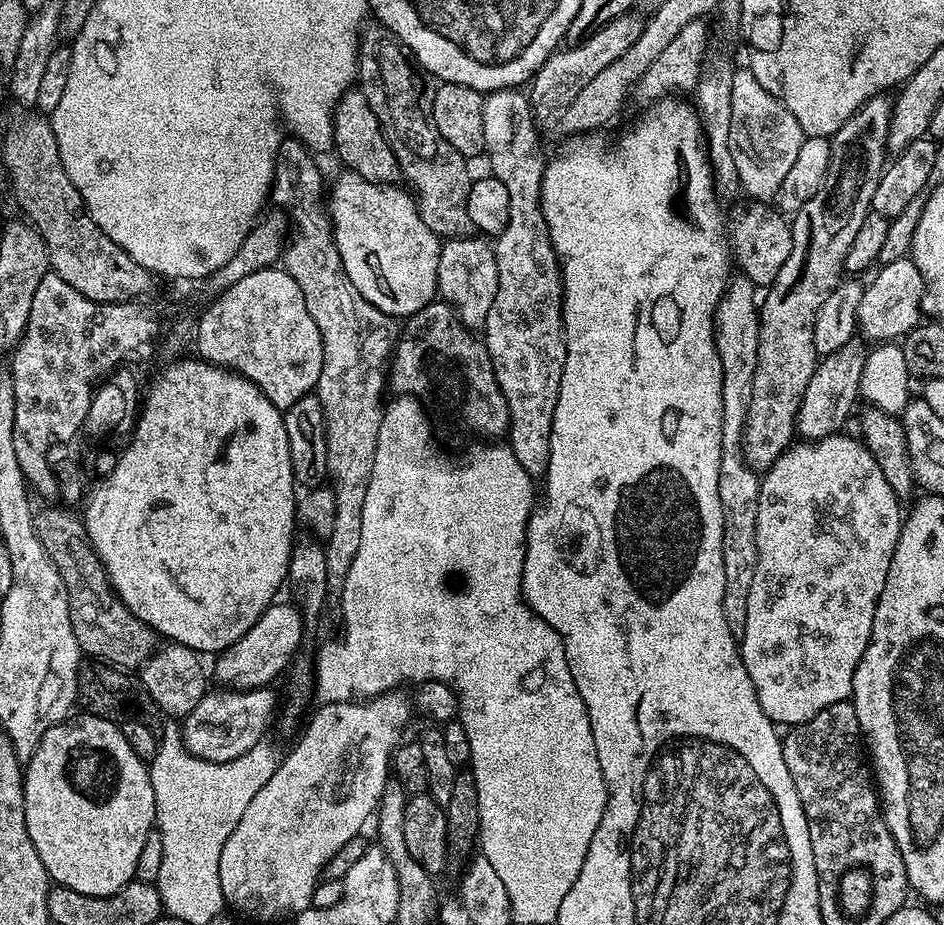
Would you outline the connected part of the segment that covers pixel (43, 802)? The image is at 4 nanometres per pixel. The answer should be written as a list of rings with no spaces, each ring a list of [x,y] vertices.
[[[83,714],[84,716],[73,715],[71,718],[56,724],[46,734],[42,734],[42,742],[34,750],[34,754],[26,762],[22,775],[24,778],[24,805],[26,806],[26,830],[30,834],[30,842],[34,842],[34,850],[38,850],[38,858],[42,858],[42,866],[46,866],[49,877],[59,887],[78,890],[78,894],[87,896],[109,896],[122,886],[126,886],[134,879],[138,857],[142,846],[146,842],[146,834],[154,831],[156,823],[156,803],[154,802],[154,786],[150,786],[150,774],[148,764],[134,750],[130,750],[130,742],[122,734],[120,724],[116,720],[107,720],[101,716]]]

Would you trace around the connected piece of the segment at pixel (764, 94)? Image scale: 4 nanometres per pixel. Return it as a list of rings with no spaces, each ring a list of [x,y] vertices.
[[[740,66],[735,71],[730,97],[730,150],[738,168],[741,189],[749,192],[753,201],[768,202],[779,192],[790,166],[794,166],[805,134],[802,126],[798,126],[798,118],[794,118],[784,103],[758,82],[758,78],[754,78],[751,67]]]

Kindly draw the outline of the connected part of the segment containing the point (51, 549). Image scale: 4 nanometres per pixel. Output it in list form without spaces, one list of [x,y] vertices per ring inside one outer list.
[[[40,506],[33,511],[32,521],[34,522],[34,534],[38,534],[38,542],[42,542],[42,550],[50,554],[50,562],[54,562],[62,578],[62,586],[66,586],[70,626],[74,630],[74,638],[78,642],[81,653],[85,657],[93,656],[96,660],[105,660],[106,663],[113,664],[116,668],[133,668],[133,670],[143,668],[144,663],[151,658],[158,647],[157,633],[153,632],[147,624],[143,624],[112,591],[108,572],[90,542],[83,519],[75,511],[66,508]]]

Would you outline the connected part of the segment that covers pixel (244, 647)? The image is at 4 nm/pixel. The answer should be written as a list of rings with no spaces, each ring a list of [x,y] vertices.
[[[273,602],[270,607],[234,642],[215,657],[216,676],[223,687],[228,690],[243,690],[245,688],[266,688],[273,682],[276,675],[283,673],[291,665],[301,651],[300,643],[304,640],[306,629],[304,617],[300,615],[299,607]]]

